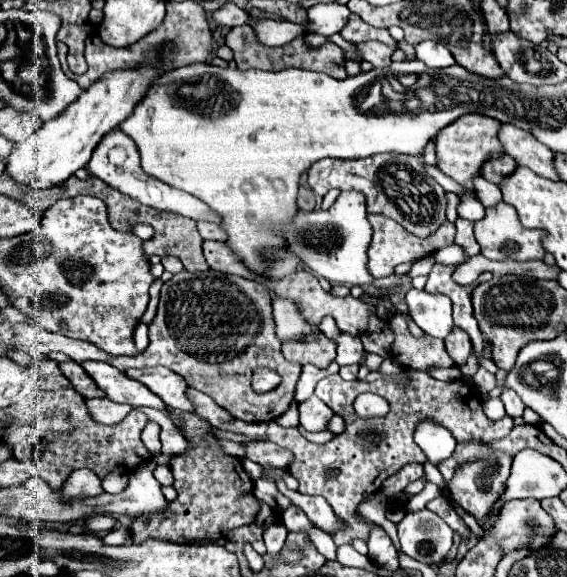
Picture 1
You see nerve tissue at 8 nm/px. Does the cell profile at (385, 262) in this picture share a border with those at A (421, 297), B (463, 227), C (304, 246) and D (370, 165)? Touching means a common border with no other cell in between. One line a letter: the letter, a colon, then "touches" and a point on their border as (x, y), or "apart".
A: apart
B: touches (455, 233)
C: touches (368, 247)
D: touches (404, 227)

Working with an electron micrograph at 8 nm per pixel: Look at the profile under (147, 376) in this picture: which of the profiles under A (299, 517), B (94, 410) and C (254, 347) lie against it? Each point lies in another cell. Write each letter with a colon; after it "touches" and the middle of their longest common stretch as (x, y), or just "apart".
A: apart
B: apart
C: touches (162, 366)

